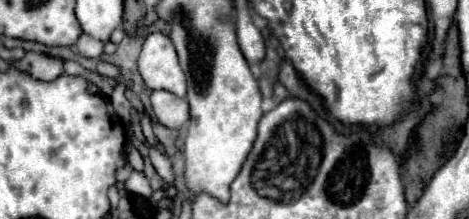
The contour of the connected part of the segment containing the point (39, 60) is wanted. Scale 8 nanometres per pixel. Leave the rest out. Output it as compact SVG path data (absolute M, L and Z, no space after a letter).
M26 51L26 55L16 65L22 71L30 71L32 77L40 81L52 81L64 71L64 61L60 57L48 57L38 51Z

